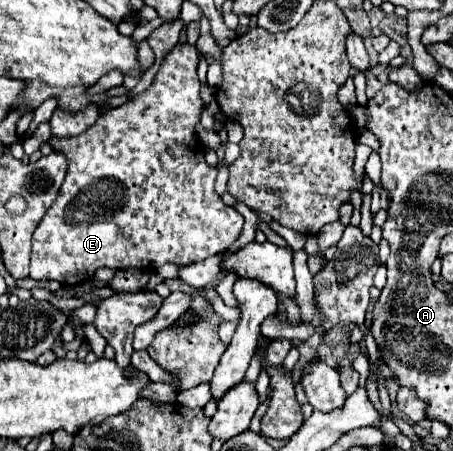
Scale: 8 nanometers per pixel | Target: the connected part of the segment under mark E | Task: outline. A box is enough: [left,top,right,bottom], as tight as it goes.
[30,44,244,284]

